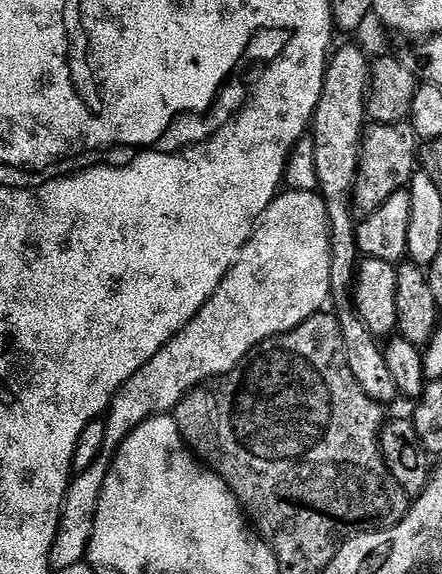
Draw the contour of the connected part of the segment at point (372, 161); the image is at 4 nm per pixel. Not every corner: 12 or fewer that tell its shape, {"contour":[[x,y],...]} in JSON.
{"contour":[[404,123],[362,132],[352,207],[376,213],[409,188],[420,140]]}

